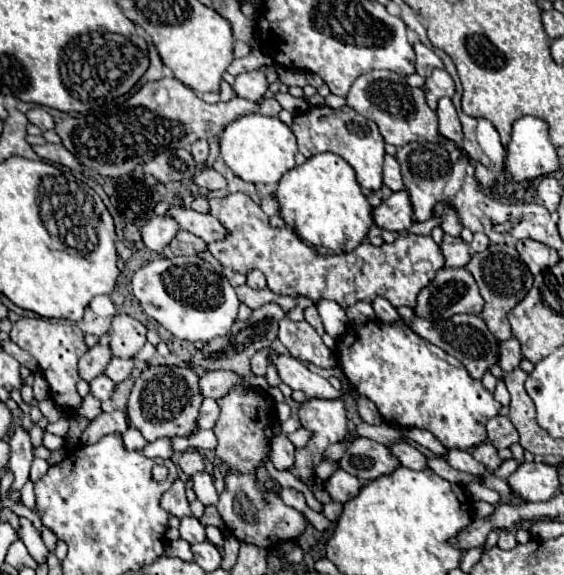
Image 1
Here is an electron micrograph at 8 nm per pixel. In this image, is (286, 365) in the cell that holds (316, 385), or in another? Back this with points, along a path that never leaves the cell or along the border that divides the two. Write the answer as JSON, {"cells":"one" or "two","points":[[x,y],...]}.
{"cells":"one","points":[[300,376]]}

